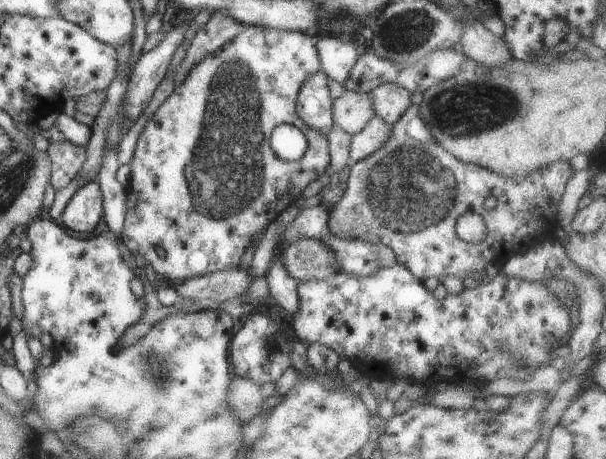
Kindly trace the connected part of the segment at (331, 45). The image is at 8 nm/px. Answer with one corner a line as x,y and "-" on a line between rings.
322,34
316,43
321,71
342,84
349,76
362,49
355,47
349,38

